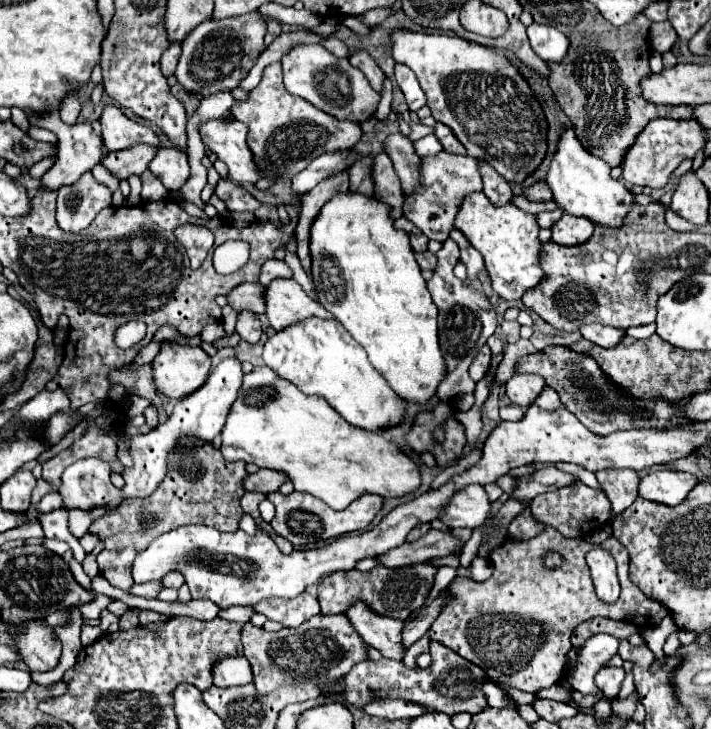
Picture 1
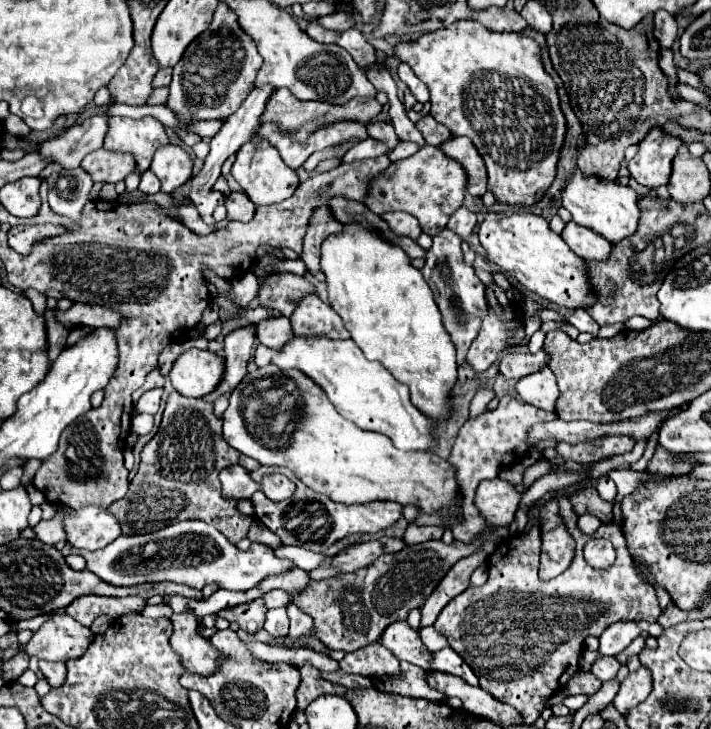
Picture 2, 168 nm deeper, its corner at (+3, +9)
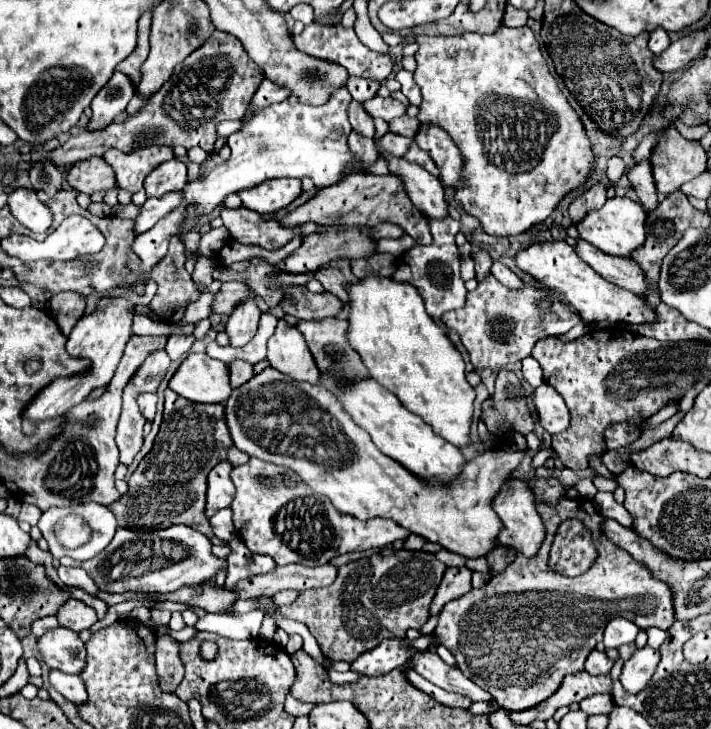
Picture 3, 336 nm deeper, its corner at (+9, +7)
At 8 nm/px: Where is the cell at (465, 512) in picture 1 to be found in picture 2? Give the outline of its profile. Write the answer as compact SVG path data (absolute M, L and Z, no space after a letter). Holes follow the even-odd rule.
M496 477L478 485L474 505L494 527L510 527L520 507L520 499L522 495L510 481Z

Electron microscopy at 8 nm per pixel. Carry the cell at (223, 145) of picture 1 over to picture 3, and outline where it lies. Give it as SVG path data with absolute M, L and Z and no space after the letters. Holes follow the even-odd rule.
M268 179L260 187L250 187L250 191L240 191L244 207L258 213L272 213L290 205L302 193L300 179Z

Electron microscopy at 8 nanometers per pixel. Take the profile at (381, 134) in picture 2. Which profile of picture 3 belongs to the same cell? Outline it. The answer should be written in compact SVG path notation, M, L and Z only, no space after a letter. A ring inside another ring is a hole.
M356 101L350 103L348 117L350 117L350 125L352 125L354 131L360 131L360 135L364 135L364 137L374 137L374 133L376 133L374 121L372 121L372 117L362 109L360 103L356 103Z

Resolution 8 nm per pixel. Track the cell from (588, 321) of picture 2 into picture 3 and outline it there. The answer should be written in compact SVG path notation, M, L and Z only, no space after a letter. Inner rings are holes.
M490 275L488 279L478 283L474 291L468 293L468 301L462 309L444 313L442 323L458 331L474 369L486 369L522 361L530 355L538 339L568 333L574 325L580 323L580 317L572 309L566 309L566 305L556 297L548 295L544 289L524 285L520 291L514 291L504 287L498 279L494 279L494 275ZM538 299L552 299L550 311L540 311L534 305Z

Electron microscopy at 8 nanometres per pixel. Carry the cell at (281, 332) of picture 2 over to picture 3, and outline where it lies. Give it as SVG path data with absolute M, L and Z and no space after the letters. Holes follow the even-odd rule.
M278 323L274 335L268 339L268 361L274 369L292 375L292 379L318 383L318 367L294 325Z

